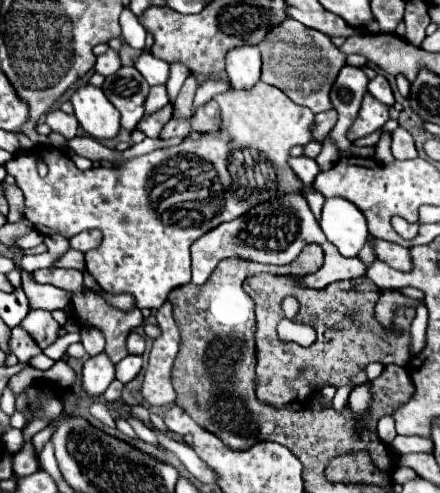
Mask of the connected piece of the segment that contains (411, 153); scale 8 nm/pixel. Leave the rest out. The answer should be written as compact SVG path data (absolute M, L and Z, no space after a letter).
M405 128L395 130L391 152L393 152L393 156L397 160L413 160L413 158L417 158L417 148L415 148L413 136Z

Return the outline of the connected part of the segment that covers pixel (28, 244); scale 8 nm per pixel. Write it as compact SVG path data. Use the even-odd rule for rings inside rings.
M31 230L27 236L23 236L23 238L19 240L19 246L27 250L27 248L35 248L35 246L41 244L41 242L43 242L43 234L39 234L37 230Z

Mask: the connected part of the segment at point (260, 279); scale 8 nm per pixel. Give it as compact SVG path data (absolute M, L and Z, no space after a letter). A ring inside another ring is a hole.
M257 274L247 278L245 286L247 294L255 302L255 314L257 314L257 330L255 330L255 340L257 340L257 368L255 368L255 392L257 398L263 404L275 406L275 408L289 408L289 410L303 410L309 406L311 396L323 388L323 386L359 386L365 382L365 366L371 362L383 362L405 366L409 360L409 346L411 346L411 322L415 318L413 308L403 308L397 312L397 318L393 322L391 330L385 330L379 326L373 314L373 306L379 298L379 288L367 278L355 278L355 280L343 280L343 282L333 282L323 290L299 290L289 278L285 276L273 276L273 274ZM287 294L295 294L301 302L301 310L297 314L297 322L311 326L317 332L317 340L309 346L303 348L299 344L283 344L277 338L277 324L285 318L281 300Z

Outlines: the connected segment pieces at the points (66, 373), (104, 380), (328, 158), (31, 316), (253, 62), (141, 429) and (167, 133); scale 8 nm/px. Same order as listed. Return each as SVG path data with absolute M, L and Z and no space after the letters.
M63 360L55 362L55 366L45 372L45 382L55 382L55 386L61 386L63 390L65 388L73 388L75 380L77 380L75 370Z
M101 352L97 356L91 356L83 366L83 388L89 396L101 396L107 386L115 378L115 364L107 356L107 352Z
M325 136L325 140L323 140L323 150L321 150L321 154L319 154L315 160L317 160L317 164L321 166L321 170L329 170L329 168L335 164L335 160L339 160L337 144L331 140L331 136Z
M31 310L23 318L21 326L31 334L31 338L39 344L39 348L51 346L59 338L61 328L49 310Z
M241 46L227 52L227 76L235 90L251 90L261 80L261 54L257 46Z
M129 418L127 421L132 426L139 438L155 446L161 446L154 432L147 428L140 420L136 418Z
M171 118L161 130L161 136L163 138L175 138L175 136L183 138L189 132L191 132L191 118Z

